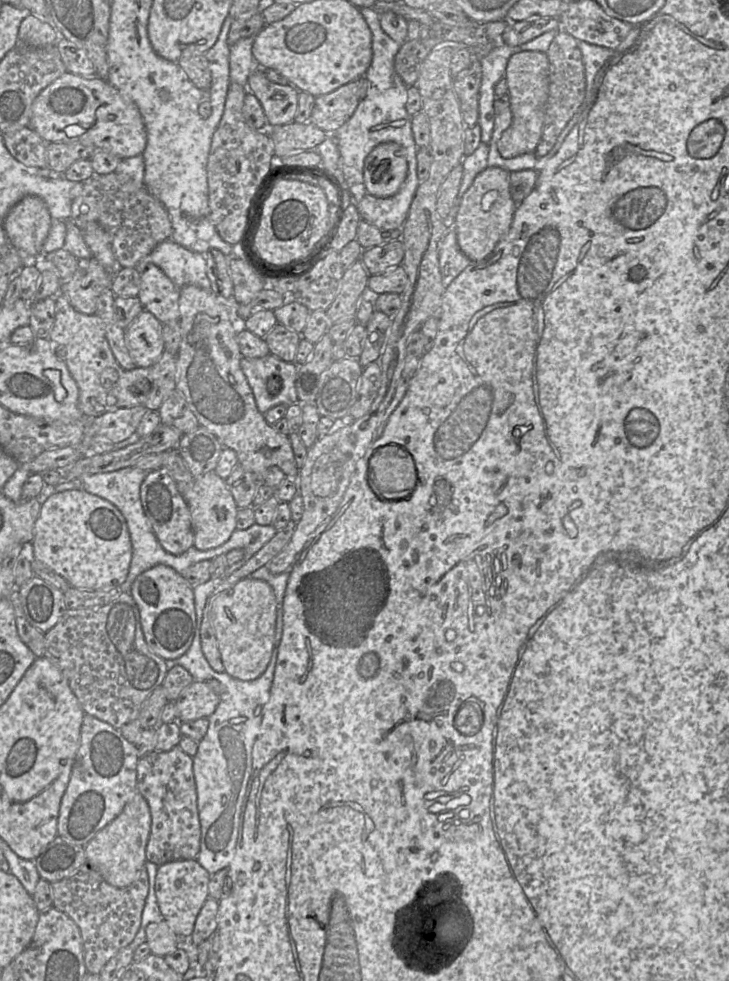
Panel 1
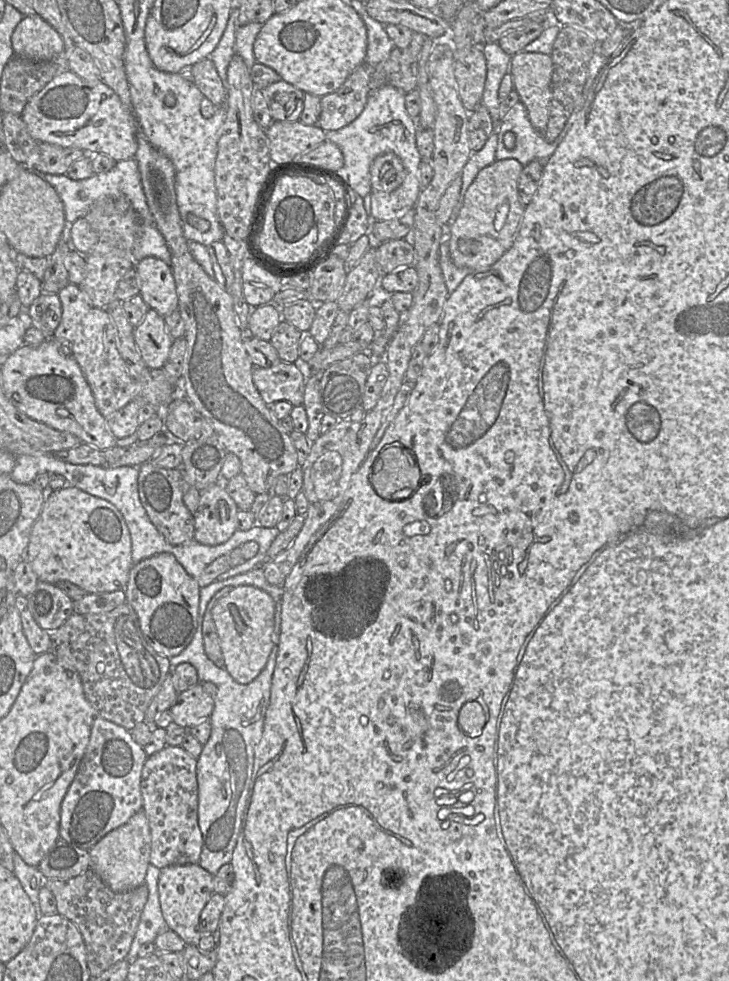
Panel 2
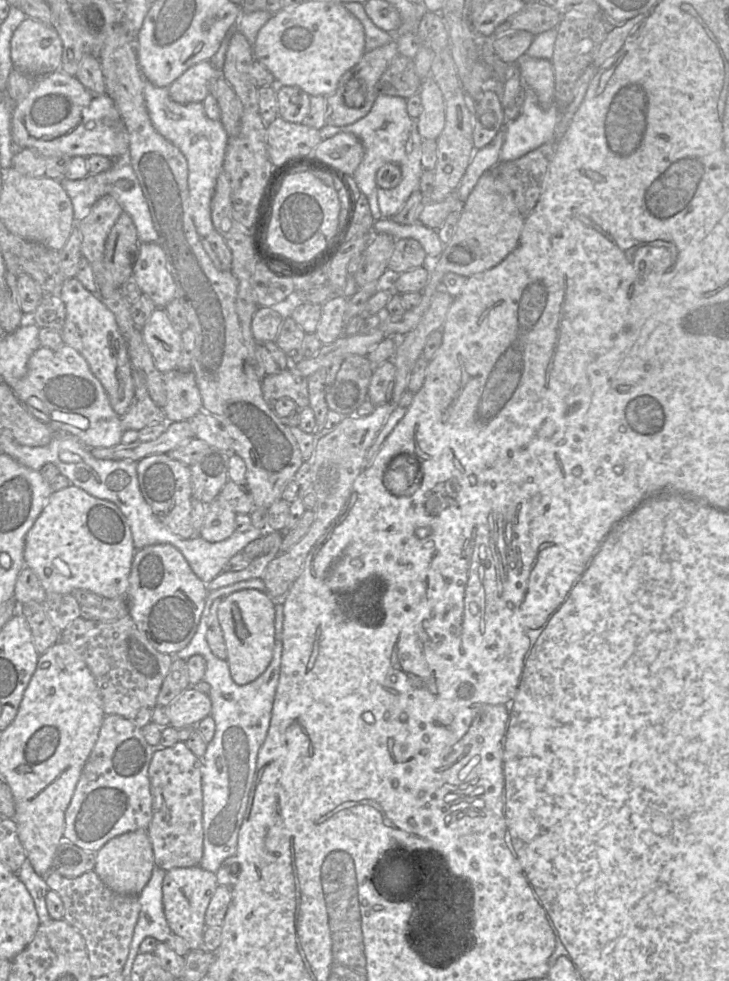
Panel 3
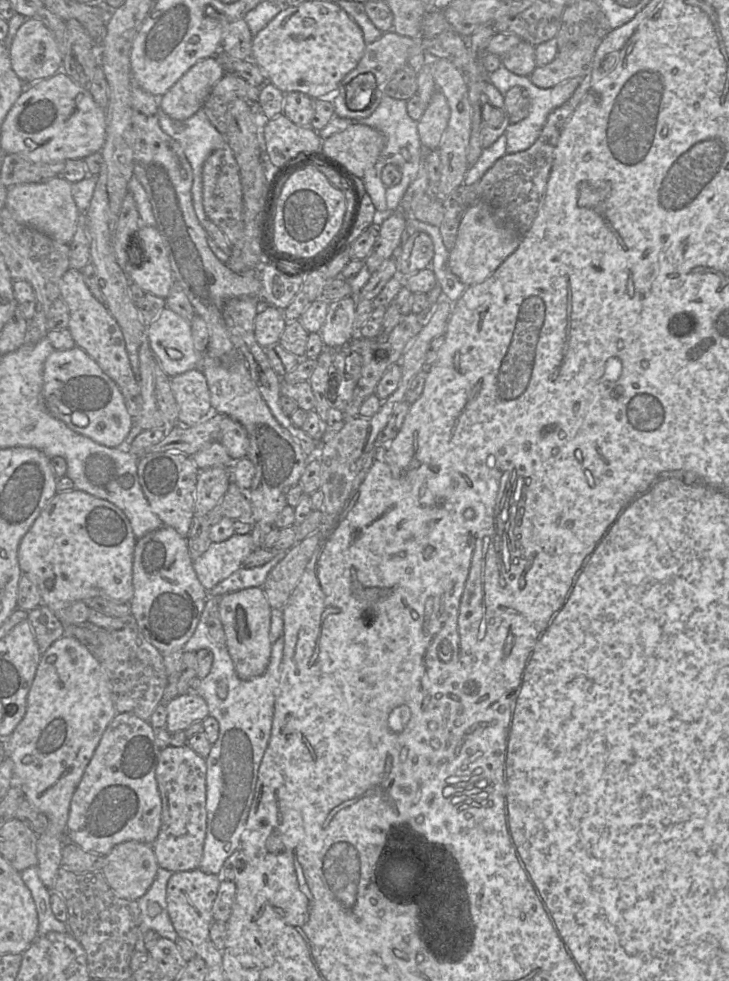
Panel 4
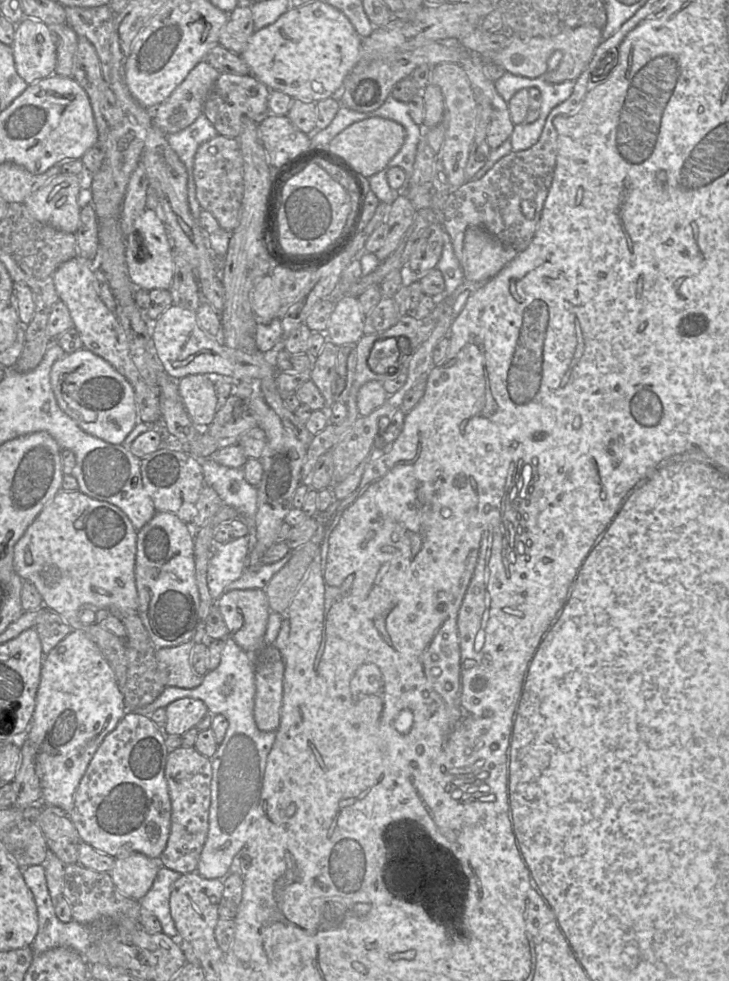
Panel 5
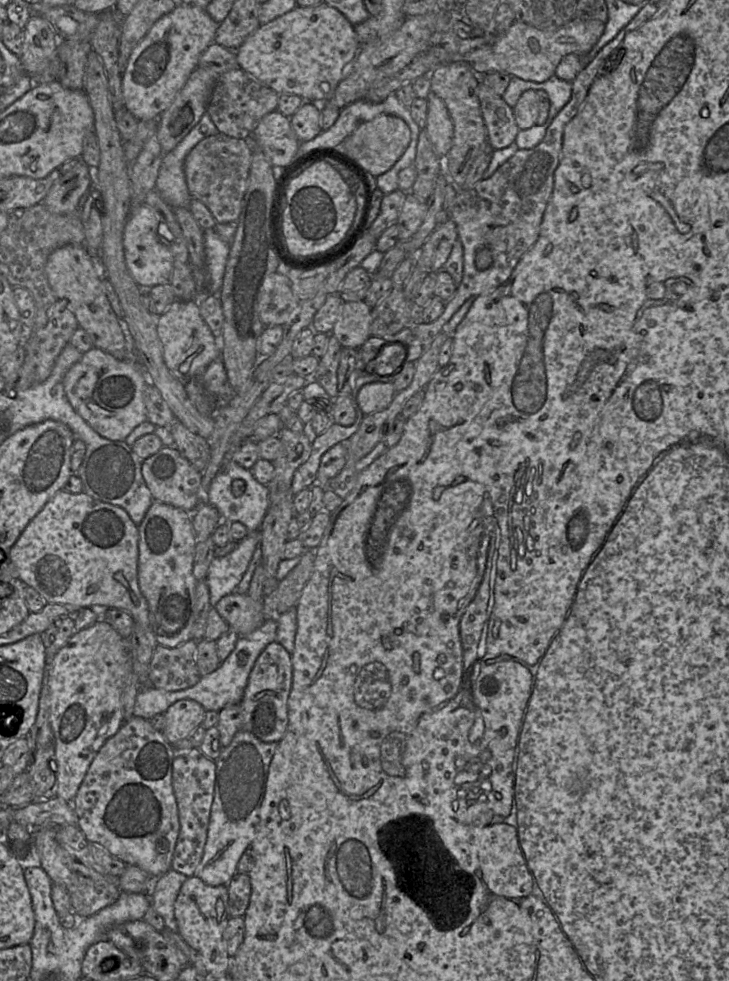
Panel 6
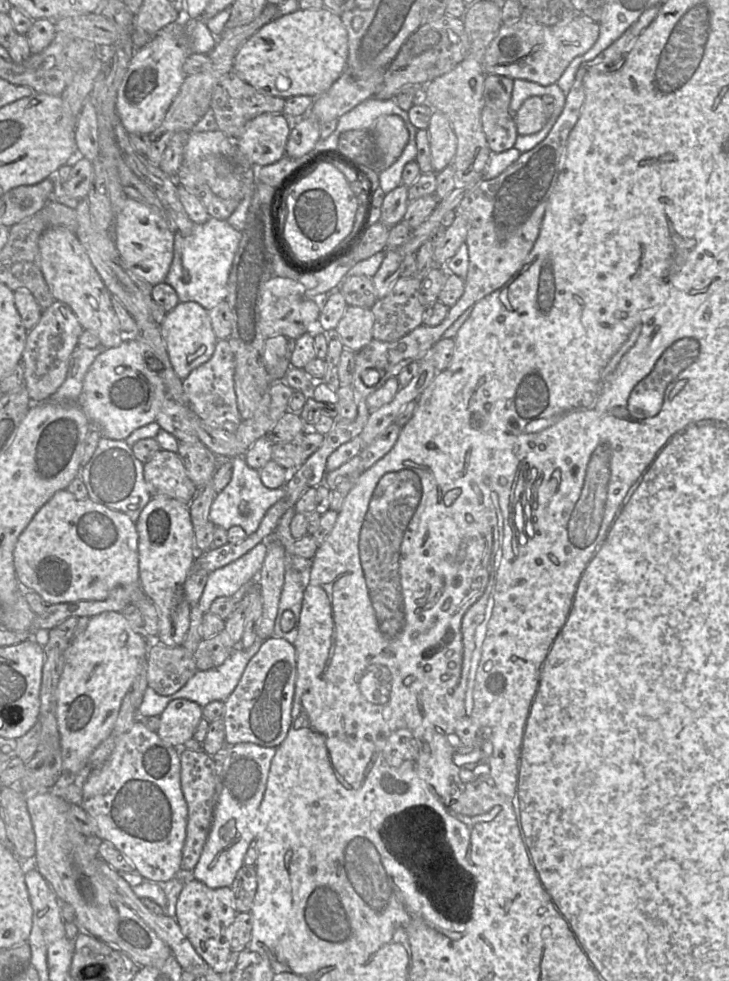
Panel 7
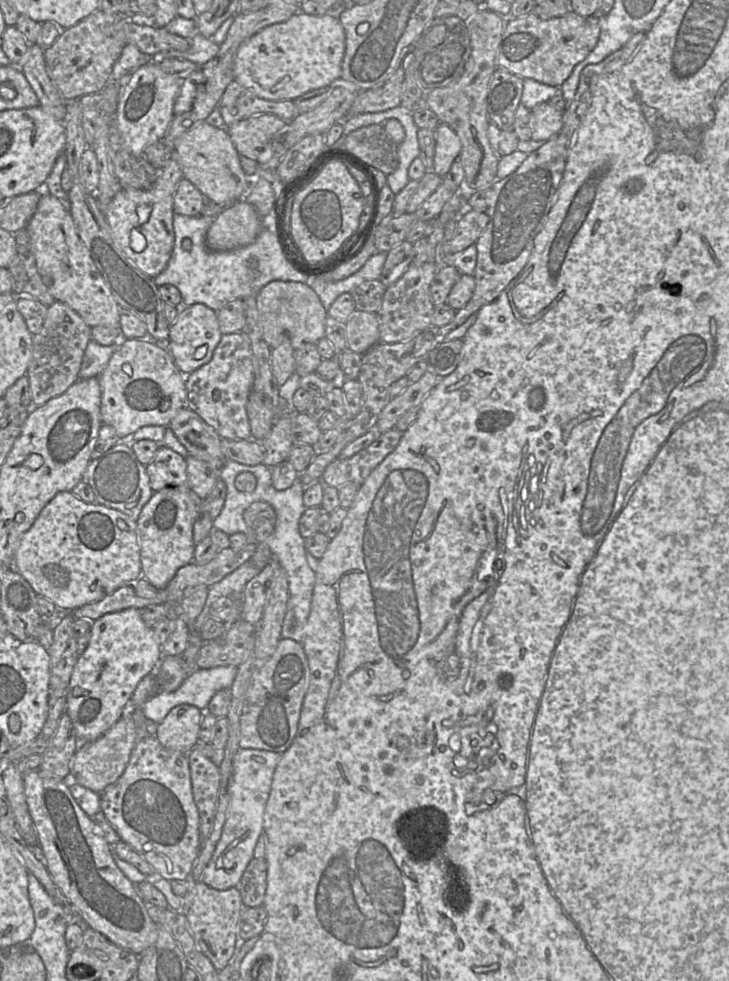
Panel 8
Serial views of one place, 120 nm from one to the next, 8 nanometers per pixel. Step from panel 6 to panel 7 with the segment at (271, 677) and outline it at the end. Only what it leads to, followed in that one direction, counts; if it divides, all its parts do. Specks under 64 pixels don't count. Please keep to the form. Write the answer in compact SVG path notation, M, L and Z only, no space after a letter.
M274 636L265 640L247 664L238 685L224 702L226 745L247 742L277 748L291 727L296 678L295 646Z

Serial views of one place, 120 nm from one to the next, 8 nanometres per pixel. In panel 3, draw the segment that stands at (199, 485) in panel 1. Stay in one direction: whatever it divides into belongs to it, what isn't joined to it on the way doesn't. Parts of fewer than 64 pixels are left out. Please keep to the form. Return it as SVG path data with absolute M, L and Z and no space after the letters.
M218 497L206 506L206 515L199 536L208 542L229 538L235 530L236 513Z

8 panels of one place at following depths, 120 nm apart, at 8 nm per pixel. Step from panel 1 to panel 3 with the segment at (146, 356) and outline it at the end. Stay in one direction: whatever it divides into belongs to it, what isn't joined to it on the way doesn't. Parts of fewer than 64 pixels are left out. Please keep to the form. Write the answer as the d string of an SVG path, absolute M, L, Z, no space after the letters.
M164 308L153 311L141 334L155 367L161 373L175 370L182 351L182 333L173 327Z

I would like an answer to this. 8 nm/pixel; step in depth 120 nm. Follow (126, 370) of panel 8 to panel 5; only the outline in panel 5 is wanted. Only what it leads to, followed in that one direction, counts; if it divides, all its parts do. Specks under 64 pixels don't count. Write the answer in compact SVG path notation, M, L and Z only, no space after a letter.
M85 348L57 360L50 371L50 382L60 409L96 438L122 444L139 421L131 384L106 360Z

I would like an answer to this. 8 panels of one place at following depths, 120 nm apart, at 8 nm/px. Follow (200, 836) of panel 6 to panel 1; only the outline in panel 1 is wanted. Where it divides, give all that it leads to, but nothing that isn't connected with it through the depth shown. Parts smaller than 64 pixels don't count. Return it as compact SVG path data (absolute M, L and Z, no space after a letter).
M176 745L169 751L154 750L139 758L137 791L147 801L151 815L146 860L160 866L169 861L196 859L200 849L201 829L193 757Z

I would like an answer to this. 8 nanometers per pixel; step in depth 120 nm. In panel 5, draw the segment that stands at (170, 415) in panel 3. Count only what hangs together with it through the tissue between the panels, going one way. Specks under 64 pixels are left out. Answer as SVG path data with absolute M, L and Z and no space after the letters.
M192 374L177 381L183 405L198 428L209 426L219 408L212 376Z

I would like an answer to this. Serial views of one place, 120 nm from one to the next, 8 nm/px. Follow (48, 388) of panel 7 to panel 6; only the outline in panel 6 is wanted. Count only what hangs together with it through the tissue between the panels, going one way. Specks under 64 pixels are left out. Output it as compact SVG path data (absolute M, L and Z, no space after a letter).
M57 299L48 309L47 324L37 331L36 382L41 383L50 376L57 357L69 344L73 333L78 328L78 322L69 307L69 302L66 299Z

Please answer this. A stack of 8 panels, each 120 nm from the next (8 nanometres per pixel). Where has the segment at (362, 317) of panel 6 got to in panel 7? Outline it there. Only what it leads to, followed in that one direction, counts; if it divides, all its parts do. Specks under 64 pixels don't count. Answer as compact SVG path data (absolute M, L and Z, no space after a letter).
M348 305L335 329L344 348L356 353L373 339L373 324L371 309Z

